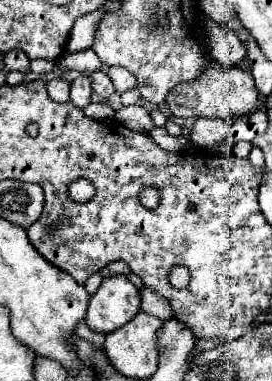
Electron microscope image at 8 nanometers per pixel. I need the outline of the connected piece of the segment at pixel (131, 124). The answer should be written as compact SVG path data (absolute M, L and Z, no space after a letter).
M128 105L128 107L122 107L120 111L116 111L116 119L120 123L124 123L128 129L132 131L142 131L142 133L148 133L154 123L152 123L152 117L148 115L146 109L138 107L138 105Z

